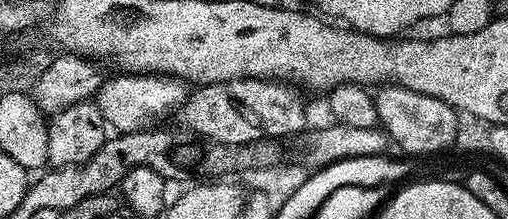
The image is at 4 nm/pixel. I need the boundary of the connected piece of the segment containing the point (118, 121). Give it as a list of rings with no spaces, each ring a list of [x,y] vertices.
[[[123,73],[108,76],[93,96],[93,103],[101,111],[104,122],[116,134],[135,133],[139,129],[154,126],[161,117],[174,114],[187,99],[188,82],[178,77],[164,77],[157,73]]]

